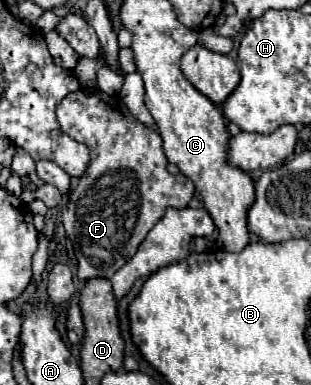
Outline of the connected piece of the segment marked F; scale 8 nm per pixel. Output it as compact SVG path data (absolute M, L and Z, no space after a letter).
M71 92L57 106L57 120L71 138L85 144L91 152L89 168L71 190L69 202L61 212L79 262L77 278L81 284L91 278L109 280L135 256L139 244L165 216L167 208L187 208L195 186L183 174L169 174L161 136L133 118L119 96Z

